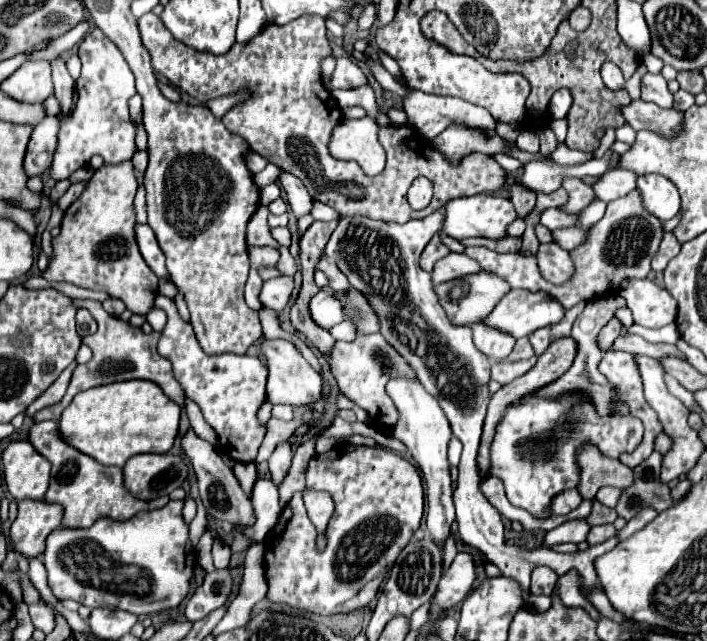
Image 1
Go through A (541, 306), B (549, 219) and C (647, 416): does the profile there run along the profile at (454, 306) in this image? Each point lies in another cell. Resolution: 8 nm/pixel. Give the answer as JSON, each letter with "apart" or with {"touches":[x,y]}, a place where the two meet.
{"A":{"touches":[495,305]},"B":"apart","C":"apart"}

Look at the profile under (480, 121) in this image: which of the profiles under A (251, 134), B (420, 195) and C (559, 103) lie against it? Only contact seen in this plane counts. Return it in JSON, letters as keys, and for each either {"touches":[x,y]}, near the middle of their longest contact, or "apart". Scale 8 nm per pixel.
{"A":{"touches":[419,132]},"B":"apart","C":"apart"}

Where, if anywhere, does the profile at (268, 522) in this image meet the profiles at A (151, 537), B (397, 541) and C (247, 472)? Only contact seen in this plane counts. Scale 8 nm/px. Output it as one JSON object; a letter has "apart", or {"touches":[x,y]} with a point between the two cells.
{"A":"apart","B":{"touches":[274,525]},"C":{"touches":[252,487]}}

